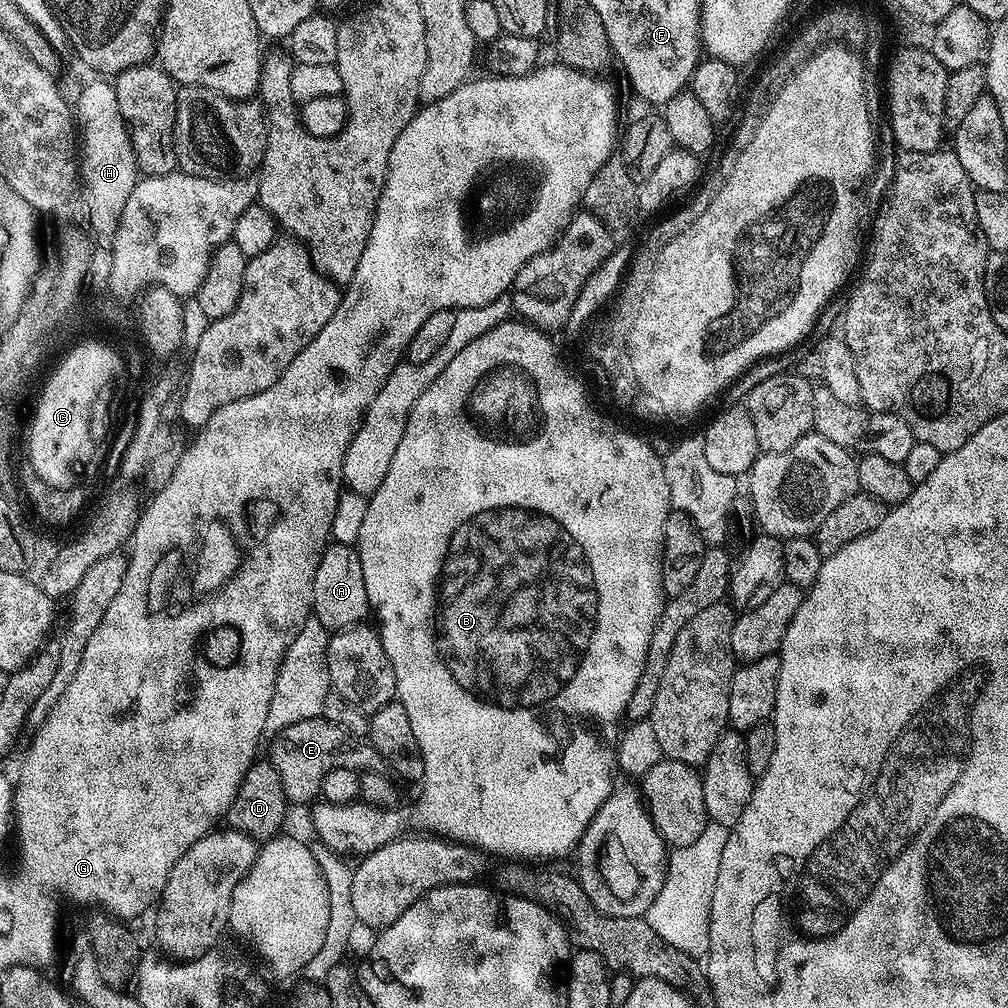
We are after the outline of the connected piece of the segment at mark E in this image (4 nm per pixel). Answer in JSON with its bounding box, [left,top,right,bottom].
[270,718,386,805]

